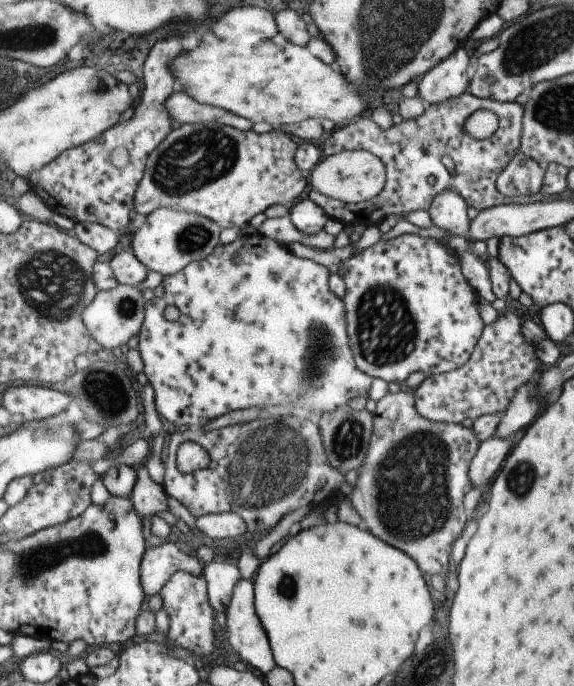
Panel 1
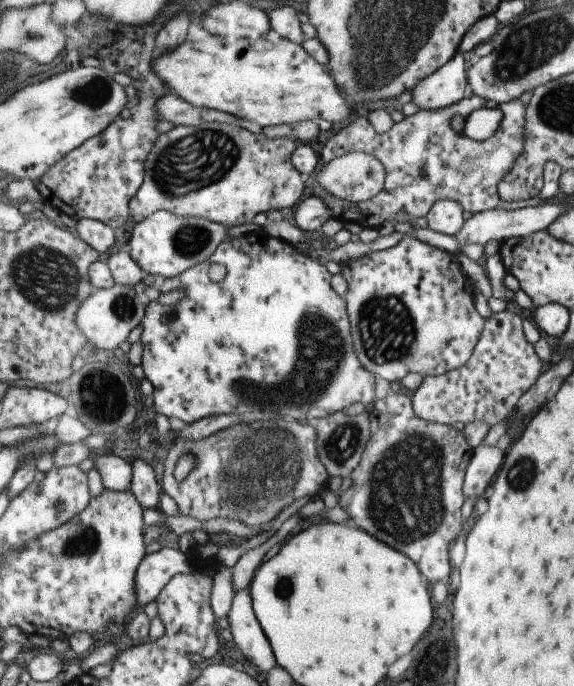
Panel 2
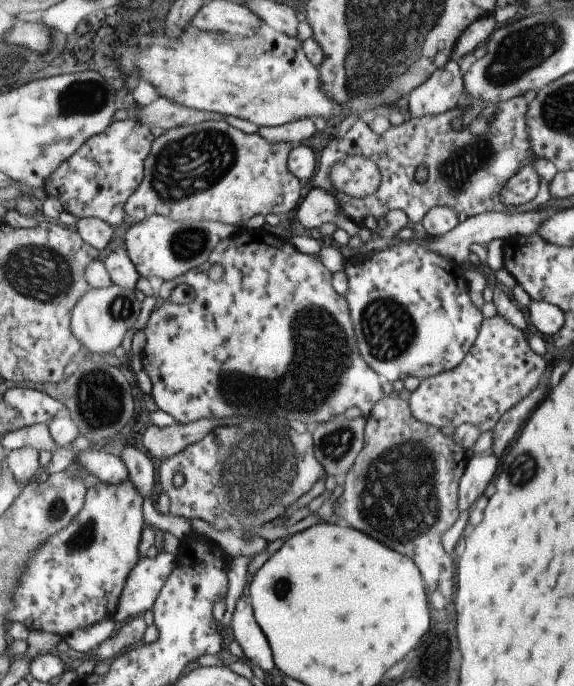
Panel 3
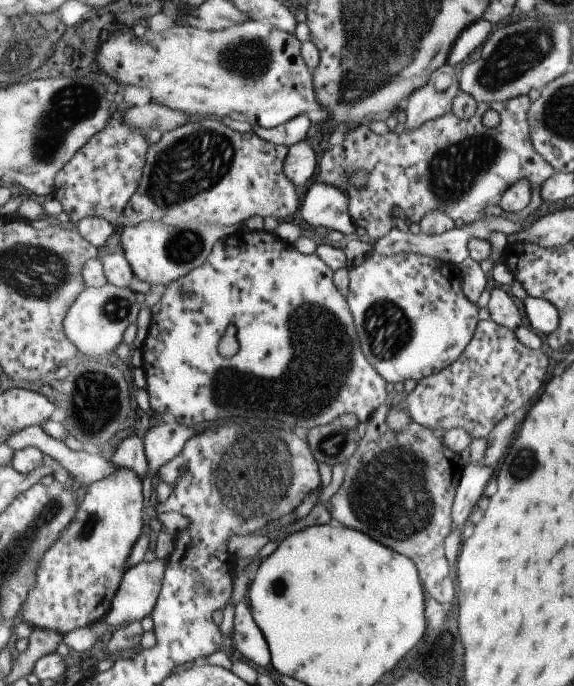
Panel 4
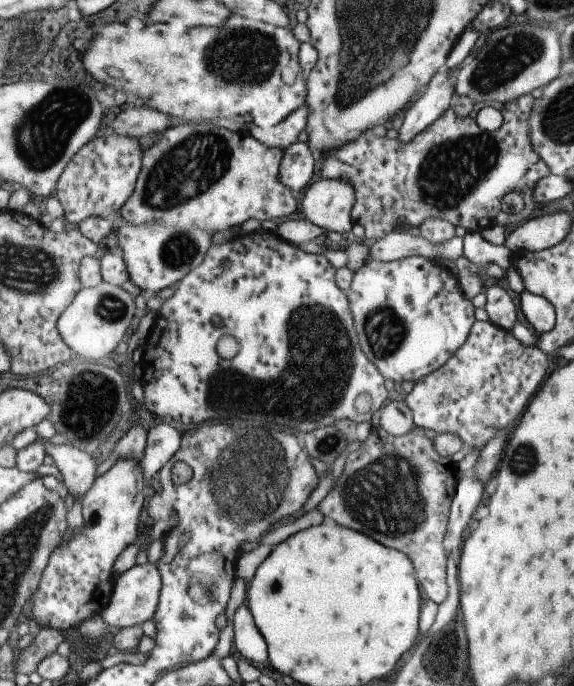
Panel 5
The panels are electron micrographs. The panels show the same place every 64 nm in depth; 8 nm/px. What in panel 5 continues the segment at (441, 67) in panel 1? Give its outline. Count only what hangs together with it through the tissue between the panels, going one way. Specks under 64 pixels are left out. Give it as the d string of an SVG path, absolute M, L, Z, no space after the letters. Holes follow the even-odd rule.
M439 69L429 80L424 91L405 106L401 113L401 125L392 133L400 144L409 142L449 107L454 92L448 75L447 69Z

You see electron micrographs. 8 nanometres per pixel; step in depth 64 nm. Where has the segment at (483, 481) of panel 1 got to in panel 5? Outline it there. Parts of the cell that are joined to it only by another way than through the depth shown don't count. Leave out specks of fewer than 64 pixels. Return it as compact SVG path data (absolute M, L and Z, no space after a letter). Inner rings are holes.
M462 470L461 480L454 488L453 496L449 503L446 531L443 535L442 549L447 557L452 555L457 564L462 548L462 541L466 537L465 527L471 518L471 513L480 504L483 484Z

